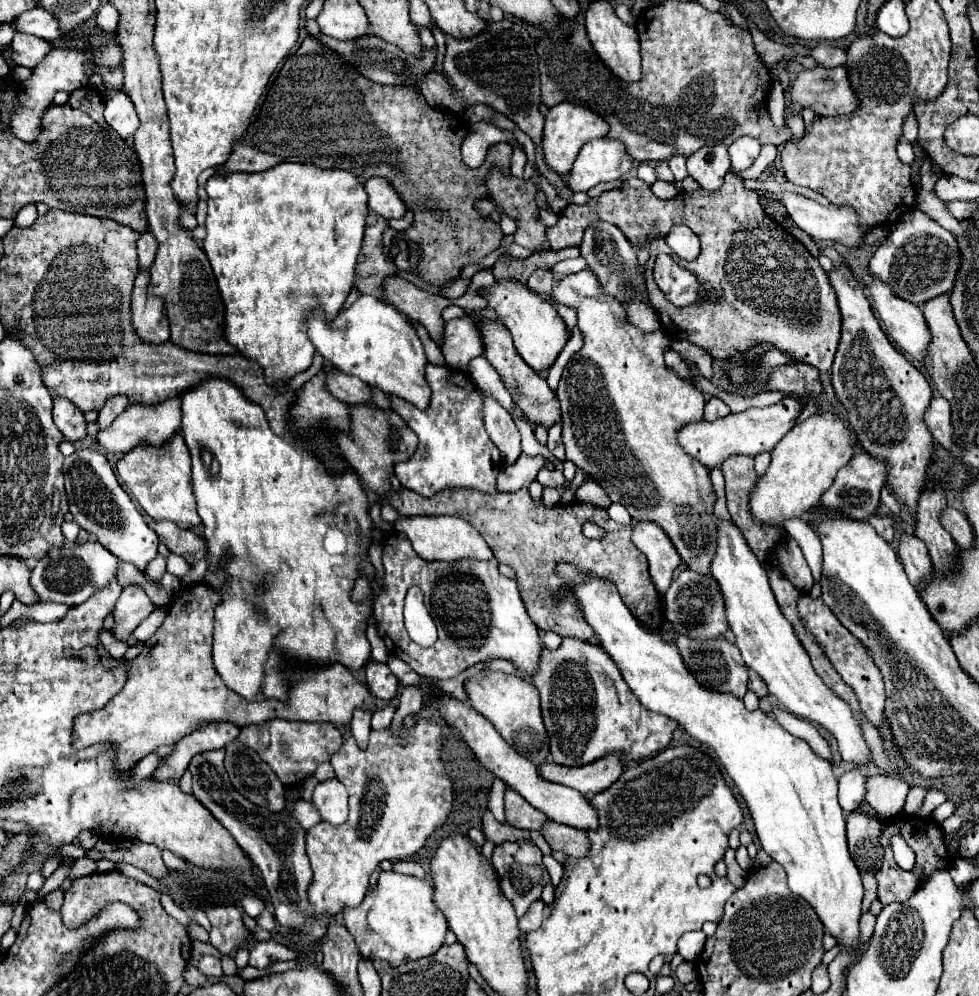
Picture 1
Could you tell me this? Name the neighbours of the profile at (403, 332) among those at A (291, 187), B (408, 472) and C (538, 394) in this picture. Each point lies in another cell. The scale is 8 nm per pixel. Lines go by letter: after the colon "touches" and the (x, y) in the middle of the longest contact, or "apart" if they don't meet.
A: touches (324, 318)
B: touches (413, 403)
C: apart

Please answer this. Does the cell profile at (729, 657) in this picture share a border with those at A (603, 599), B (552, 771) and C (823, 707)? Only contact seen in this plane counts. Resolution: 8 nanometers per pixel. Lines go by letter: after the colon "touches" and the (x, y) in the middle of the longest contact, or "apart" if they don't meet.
A: touches (698, 679)
B: apart
C: touches (741, 656)

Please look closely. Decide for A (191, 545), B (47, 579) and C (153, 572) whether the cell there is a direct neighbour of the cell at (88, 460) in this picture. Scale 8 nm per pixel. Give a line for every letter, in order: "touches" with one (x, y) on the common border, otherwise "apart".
A: touches (151, 528)
B: touches (108, 550)
C: touches (149, 563)

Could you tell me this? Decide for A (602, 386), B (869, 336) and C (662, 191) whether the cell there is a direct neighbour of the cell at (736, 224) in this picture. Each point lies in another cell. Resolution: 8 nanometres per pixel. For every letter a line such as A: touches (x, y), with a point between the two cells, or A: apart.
A: touches (665, 334)
B: touches (841, 319)
C: touches (659, 197)

